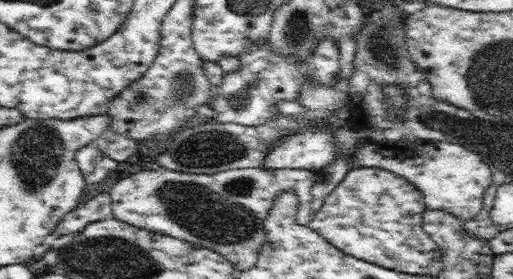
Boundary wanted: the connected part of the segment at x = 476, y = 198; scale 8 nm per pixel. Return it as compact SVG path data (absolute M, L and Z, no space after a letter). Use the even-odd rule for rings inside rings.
M362 137L357 141L355 147L358 148L358 150L355 150L355 155L353 155L353 158L355 158L353 164L356 167L377 167L387 169L399 176L404 176L421 191L426 210L447 211L458 216L464 222L472 220L474 216L480 213L482 210L483 194L487 189L492 187L492 182L494 181L492 170L483 162L482 158L477 153L470 152L460 144L431 140L406 141L405 139L395 142L389 142L388 140L377 142L372 138Z

